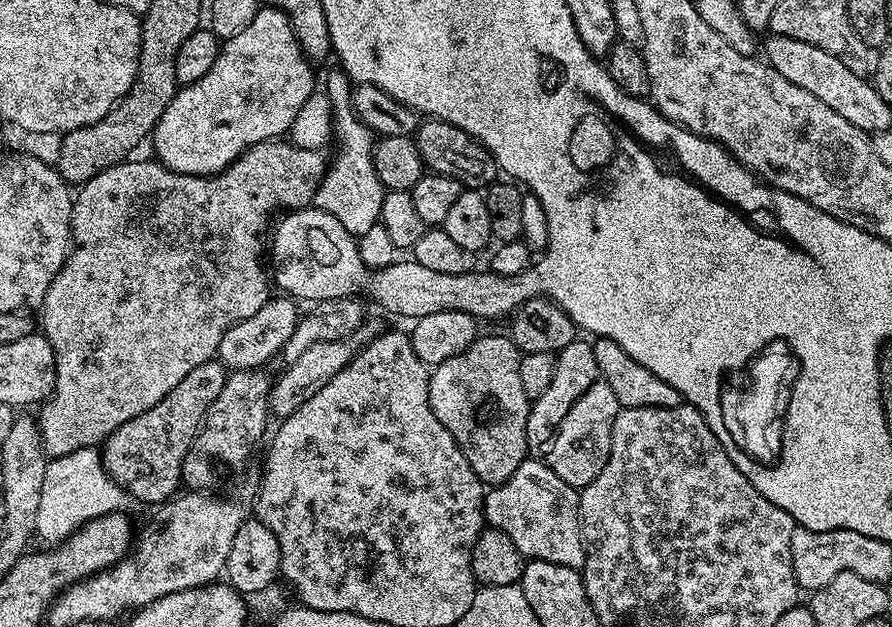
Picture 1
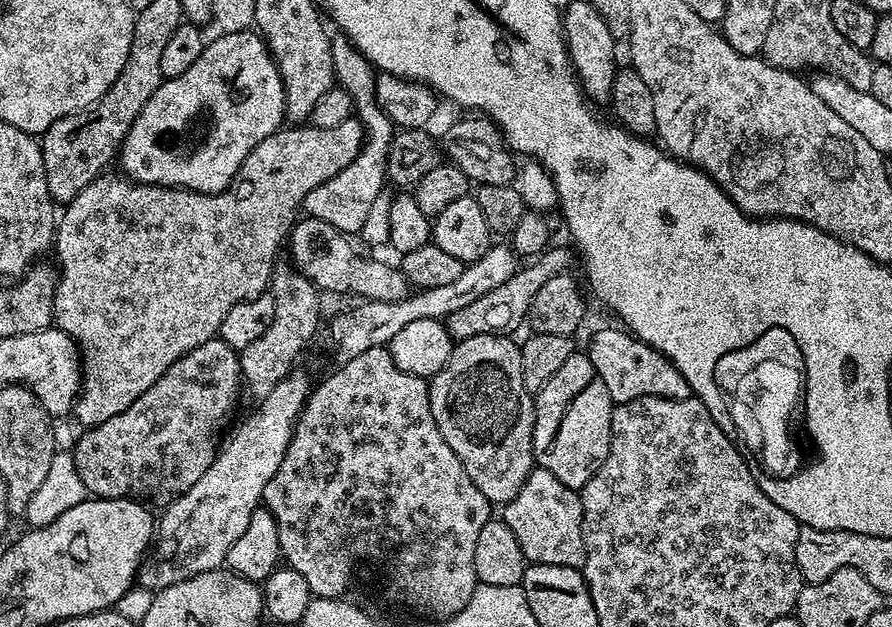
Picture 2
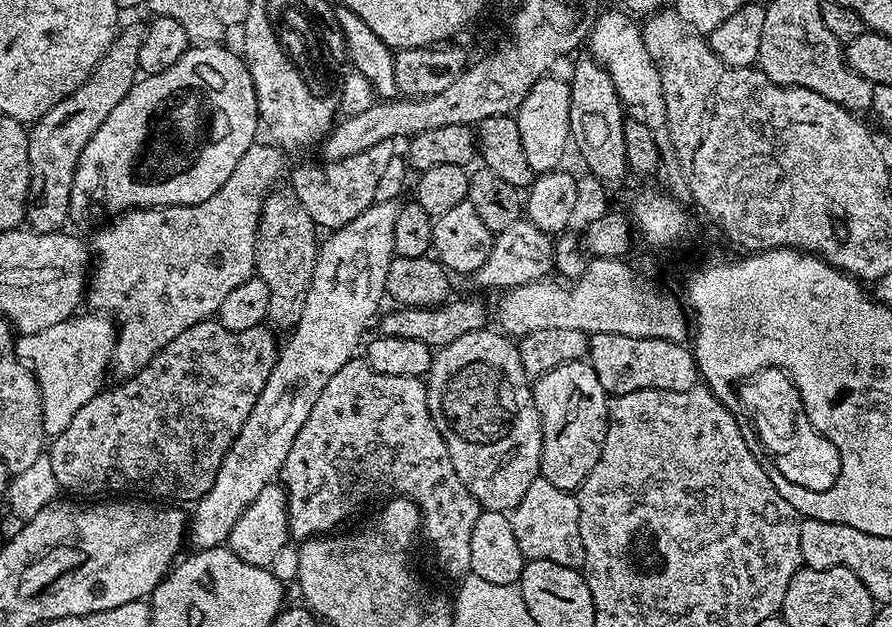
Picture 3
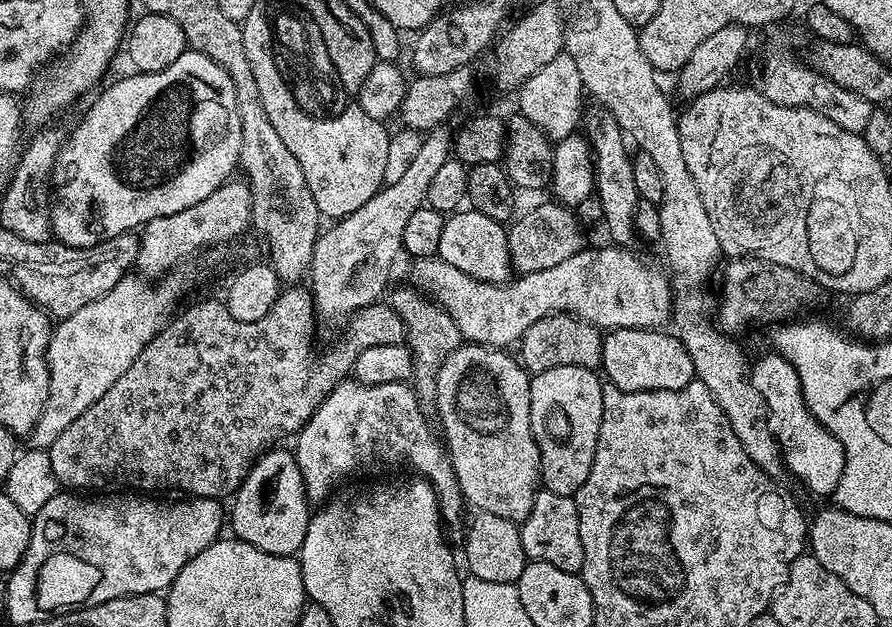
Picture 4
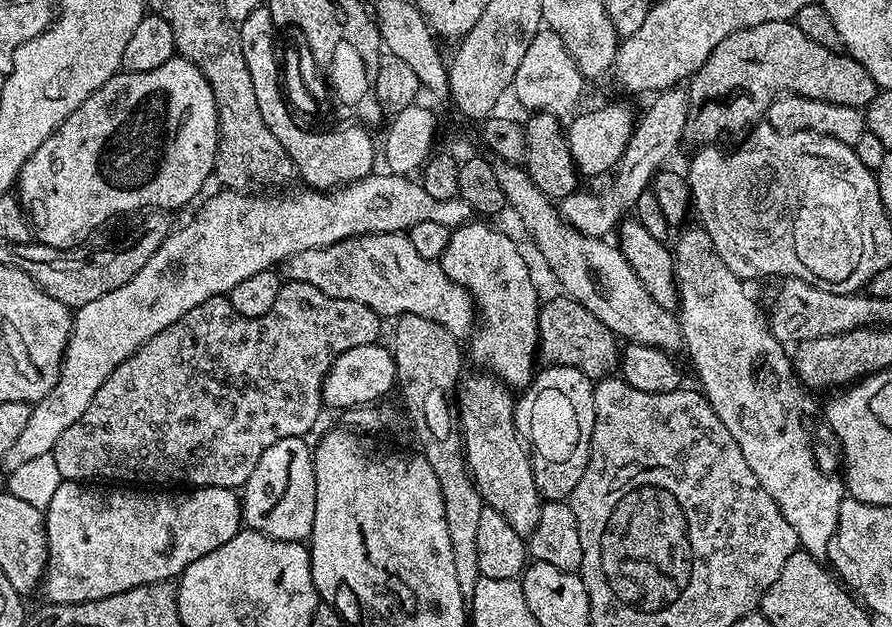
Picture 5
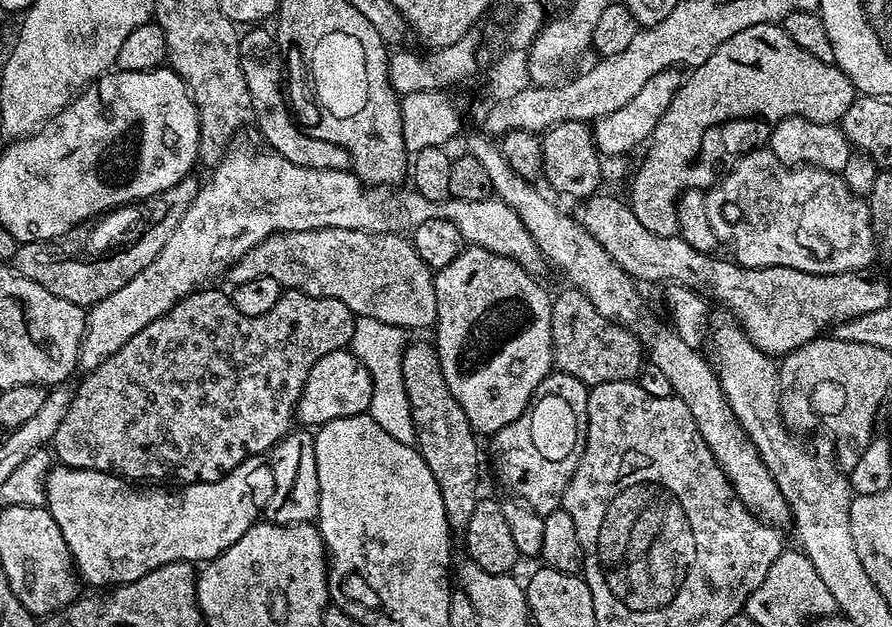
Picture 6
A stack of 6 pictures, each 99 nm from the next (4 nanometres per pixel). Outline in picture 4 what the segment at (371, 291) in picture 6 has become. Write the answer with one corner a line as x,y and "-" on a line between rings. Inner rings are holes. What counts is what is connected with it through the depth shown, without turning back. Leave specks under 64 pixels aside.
607,246
608,248
585,247
582,252
575,252
566,262
558,262
558,266
550,266
550,270
525,272
506,284
491,284
478,278
470,278
470,274
462,274
450,266
450,262
439,258
416,260
416,273
411,283
425,296
436,301
454,318
454,326
458,326
461,337
474,344
484,344
487,348
507,349
508,344
515,345
542,318
553,314
577,316
588,324
601,330
614,328
654,328
663,329
664,324
674,316
674,293
670,276
663,267
655,268
652,264
643,264
638,257
624,246

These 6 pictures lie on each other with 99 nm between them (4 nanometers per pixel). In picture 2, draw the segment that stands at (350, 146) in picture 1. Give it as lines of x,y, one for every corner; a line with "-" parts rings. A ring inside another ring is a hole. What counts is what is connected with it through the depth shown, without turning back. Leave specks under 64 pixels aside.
383,112
373,114
366,122
366,139
364,147
346,170
334,174
322,186
314,186
310,194
306,194
302,208
313,220
321,220
334,226
345,234
359,233
366,222
366,214
370,214
370,205
380,192
385,191
388,174
388,151
392,145
394,125

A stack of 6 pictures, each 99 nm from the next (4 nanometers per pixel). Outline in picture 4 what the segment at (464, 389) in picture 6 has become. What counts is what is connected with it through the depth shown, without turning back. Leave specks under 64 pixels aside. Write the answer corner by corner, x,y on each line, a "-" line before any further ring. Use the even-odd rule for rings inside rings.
457,210
445,219
442,226
442,242
438,242
439,259
450,262
462,274
491,284
509,283
513,275
512,259
508,249
508,233
505,225
475,210

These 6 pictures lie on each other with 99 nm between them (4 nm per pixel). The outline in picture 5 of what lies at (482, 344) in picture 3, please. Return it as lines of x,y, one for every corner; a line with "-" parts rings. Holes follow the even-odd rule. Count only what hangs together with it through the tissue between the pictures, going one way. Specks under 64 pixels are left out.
472,370
469,374
461,375
458,381
458,387
456,390
456,406
460,413
460,433
464,439
464,458
468,463
468,470
472,475
472,481
476,483
476,489
480,491
480,497
483,498
485,505
494,510
498,510
498,514
502,514
502,518
506,518
506,523
510,525
518,535
525,538
530,537
534,534
534,526
538,526
538,517
542,514
542,497
538,486
534,482
534,474
532,473
532,457
529,449
526,447
525,441
522,439
520,432
516,428
516,406
514,403
513,393
510,391
508,385
496,376
492,375
487,370

